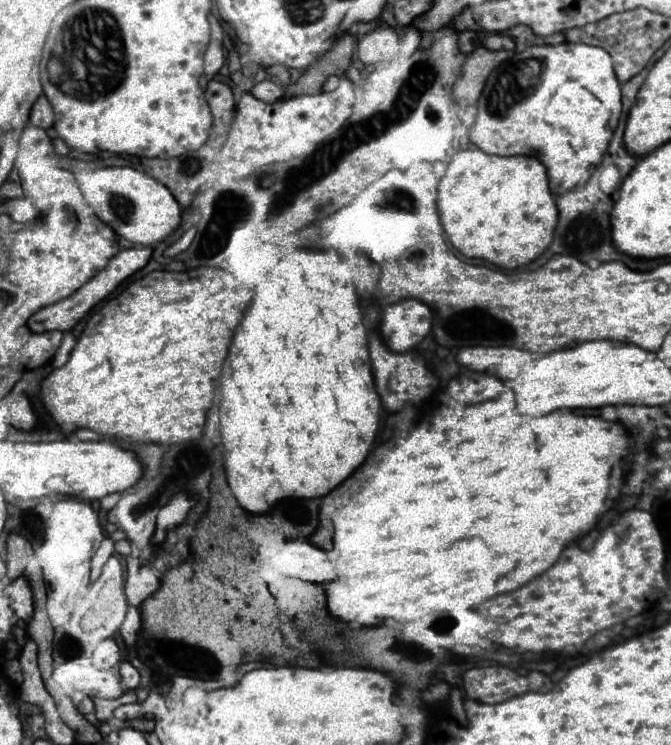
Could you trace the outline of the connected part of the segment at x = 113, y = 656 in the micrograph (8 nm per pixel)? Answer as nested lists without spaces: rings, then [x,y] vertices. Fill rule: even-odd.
[[[114,637],[104,639],[104,641],[96,647],[96,651],[94,651],[94,655],[92,655],[92,663],[94,663],[94,667],[98,667],[98,669],[112,669],[112,667],[116,667],[120,661],[122,661],[120,645],[118,645],[118,641],[116,641]]]

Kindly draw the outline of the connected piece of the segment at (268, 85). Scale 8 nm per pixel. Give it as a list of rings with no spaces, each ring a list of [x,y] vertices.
[[[266,79],[266,81],[258,83],[258,85],[254,85],[252,95],[254,95],[256,99],[264,101],[264,103],[276,103],[276,101],[282,99],[282,89],[280,89],[274,81]]]

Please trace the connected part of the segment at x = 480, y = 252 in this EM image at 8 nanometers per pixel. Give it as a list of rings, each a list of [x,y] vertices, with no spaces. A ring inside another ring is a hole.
[[[480,149],[458,151],[450,159],[438,185],[438,215],[448,241],[464,257],[482,259],[500,269],[518,269],[542,255],[552,243],[558,223],[558,209],[548,189],[546,169],[536,157],[498,157]]]

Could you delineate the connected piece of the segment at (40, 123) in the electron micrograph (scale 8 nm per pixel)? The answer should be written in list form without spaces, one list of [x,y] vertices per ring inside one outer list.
[[[44,95],[34,103],[32,113],[30,113],[30,123],[42,129],[48,129],[54,125],[54,109]]]

